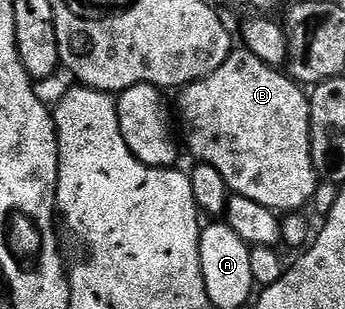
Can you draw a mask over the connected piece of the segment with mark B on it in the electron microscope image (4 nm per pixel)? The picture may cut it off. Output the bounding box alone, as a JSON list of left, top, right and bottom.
[180,50,318,214]

